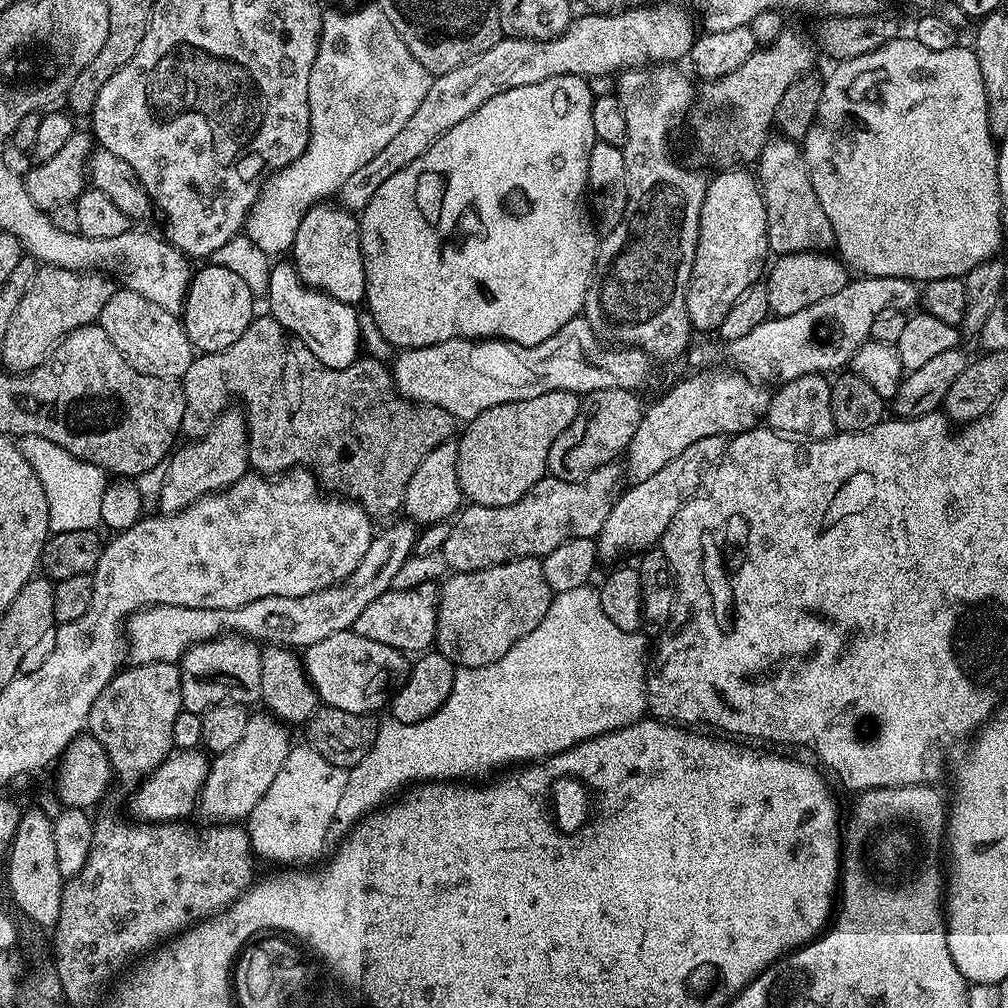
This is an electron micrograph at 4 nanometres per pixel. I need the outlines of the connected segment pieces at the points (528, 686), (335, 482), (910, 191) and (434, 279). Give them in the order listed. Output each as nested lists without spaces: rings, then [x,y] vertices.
[[[595,587],[555,593],[546,618],[542,618],[526,638],[514,642],[498,662],[481,668],[457,667],[450,698],[446,698],[430,718],[417,724],[391,718],[379,721],[374,746],[370,746],[362,762],[348,769],[346,791],[334,813],[331,839],[343,840],[365,816],[385,807],[409,786],[421,782],[464,782],[472,778],[468,776],[499,773],[509,766],[527,766],[557,756],[596,736],[630,727],[645,715],[648,706],[644,640],[643,631],[618,630],[618,626],[606,618]]]
[[[271,314],[263,315],[257,315],[253,318],[250,326],[242,334],[242,338],[238,338],[238,342],[234,342],[226,351],[202,352],[193,355],[190,362],[190,370],[186,370],[186,374],[182,377],[184,413],[182,414],[182,426],[180,427],[181,433],[189,441],[201,439],[207,434],[208,429],[211,428],[217,416],[229,407],[228,400],[232,400],[237,396],[244,403],[242,411],[244,419],[248,422],[248,462],[257,473],[272,478],[277,474],[301,468],[311,472],[316,477],[321,489],[356,501],[369,516],[379,518],[379,516],[393,515],[392,517],[395,517],[397,515],[395,512],[399,513],[404,507],[406,486],[410,486],[410,478],[414,478],[414,470],[418,470],[418,466],[422,466],[422,458],[426,458],[426,454],[430,454],[430,450],[434,450],[438,446],[442,446],[447,440],[453,439],[454,433],[458,428],[456,417],[438,406],[419,404],[416,400],[406,399],[396,389],[389,365],[387,363],[384,365],[385,361],[383,359],[361,358],[345,368],[322,366],[322,362],[318,362],[318,358],[314,358],[314,354],[310,354],[310,350],[306,350],[306,346],[297,336],[289,334]]]
[[[915,38],[904,39],[891,40],[886,42],[886,46],[870,54],[862,54],[862,58],[841,60],[833,67],[836,69],[824,80],[822,102],[818,102],[818,114],[802,141],[804,161],[808,167],[810,182],[814,186],[814,194],[818,194],[818,202],[822,210],[826,210],[826,218],[830,218],[830,226],[836,239],[835,251],[853,273],[861,277],[889,276],[917,282],[951,276],[962,278],[970,270],[974,270],[974,266],[993,259],[999,253],[996,251],[999,250],[1006,232],[1006,226],[1000,217],[1000,187],[996,165],[998,144],[988,125],[982,70],[978,70],[978,58],[971,47],[929,50]]]
[[[555,76],[554,78],[546,78],[546,82],[538,82],[534,86],[518,86],[514,90],[506,90],[502,94],[490,98],[490,102],[478,106],[478,110],[474,110],[474,114],[470,114],[470,118],[462,118],[462,122],[458,122],[458,126],[454,126],[454,130],[446,130],[446,134],[442,134],[442,138],[438,138],[438,142],[434,142],[434,146],[430,146],[430,150],[426,150],[426,154],[422,154],[422,158],[414,158],[414,162],[410,162],[410,166],[398,170],[398,174],[391,176],[375,192],[374,198],[370,198],[370,202],[358,216],[360,222],[360,241],[362,242],[362,254],[364,255],[364,269],[366,270],[364,300],[366,305],[368,304],[368,308],[366,308],[367,315],[372,317],[373,322],[378,326],[378,330],[382,334],[382,338],[386,338],[386,342],[393,349],[425,348],[431,344],[446,342],[447,340],[490,340],[493,338],[509,340],[515,344],[525,344],[526,347],[533,348],[536,344],[546,342],[546,338],[550,338],[555,332],[562,330],[562,326],[566,326],[566,322],[577,319],[583,313],[584,299],[588,293],[588,283],[592,280],[592,271],[596,265],[596,250],[598,247],[598,232],[594,227],[593,217],[586,207],[588,159],[590,158],[590,150],[597,142],[596,135],[594,134],[594,118],[592,117],[594,91],[592,92],[592,88],[588,84],[591,83],[582,76]]]

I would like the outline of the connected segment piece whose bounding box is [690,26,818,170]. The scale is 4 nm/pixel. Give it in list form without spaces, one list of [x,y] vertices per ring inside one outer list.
[[[788,26],[778,34],[773,44],[752,52],[738,70],[701,83],[690,109],[693,158],[700,164],[717,164],[715,167],[720,170],[755,165],[768,145],[778,102],[782,102],[786,86],[800,76],[809,75],[816,56],[818,52],[813,37]]]

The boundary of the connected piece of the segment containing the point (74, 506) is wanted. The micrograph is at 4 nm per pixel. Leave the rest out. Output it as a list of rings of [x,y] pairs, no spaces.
[[[37,436],[19,437],[22,458],[30,462],[38,482],[42,482],[42,490],[46,490],[46,506],[48,507],[48,526],[52,532],[62,530],[97,531],[101,527],[102,494],[106,483],[104,469],[94,466],[85,460],[79,460],[70,450],[62,450],[50,438]]]

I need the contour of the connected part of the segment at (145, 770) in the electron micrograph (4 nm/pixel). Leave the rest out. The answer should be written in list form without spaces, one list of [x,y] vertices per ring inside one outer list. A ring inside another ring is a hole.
[[[166,662],[132,664],[117,672],[106,690],[94,698],[87,731],[102,742],[119,779],[143,781],[173,751],[174,718],[182,711],[182,672],[178,669]]]

